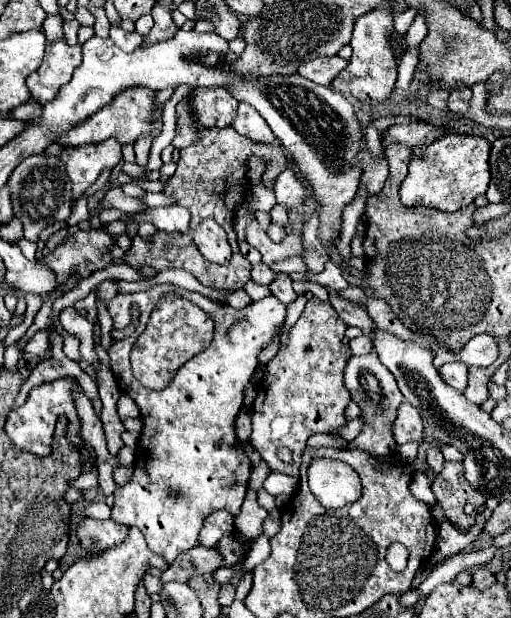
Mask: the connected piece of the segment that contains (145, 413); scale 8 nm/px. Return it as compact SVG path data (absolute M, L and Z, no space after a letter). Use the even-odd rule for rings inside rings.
M169 283L155 285L155 293L153 289L143 293L119 291L113 299L137 303L141 311L139 327L145 327L159 297L169 291L193 301L215 321L211 345L189 359L163 391L139 387L139 381L131 375L129 353L137 341L137 329L125 341L113 339L107 353L121 391L139 405L143 421L139 447L135 451L135 471L127 485L115 489L111 519L139 527L149 549L171 565L179 553L199 545L199 531L207 515L217 509L227 509L237 515L241 509L251 461L235 435L235 419L243 405L243 389L257 369L259 351L271 343L277 325L285 321L285 305L269 295L245 309L233 309L227 303L215 303L201 293L185 291Z

